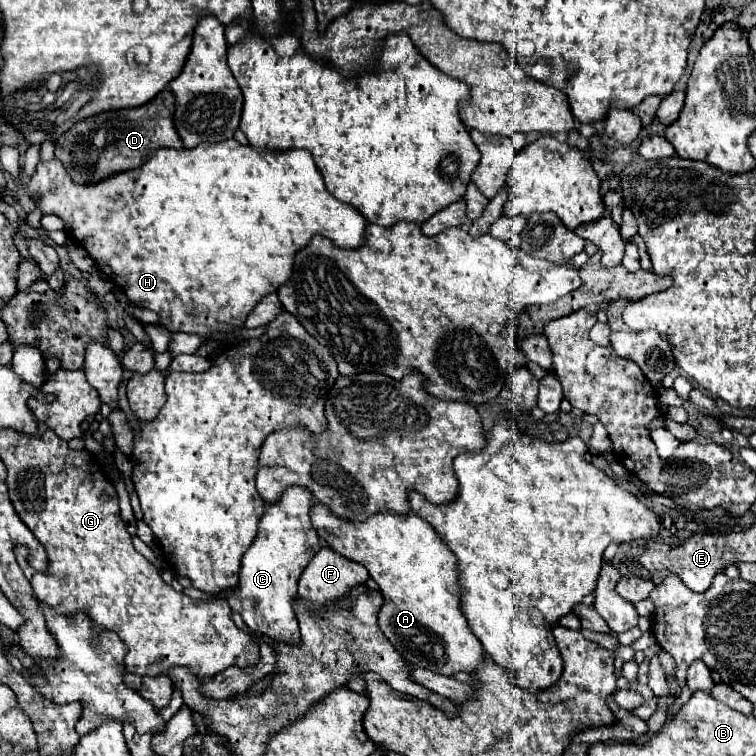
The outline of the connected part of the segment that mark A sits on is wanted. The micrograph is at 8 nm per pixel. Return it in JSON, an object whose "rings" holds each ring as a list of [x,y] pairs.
{"rings":[[[314,502],[312,524],[326,546],[360,562],[380,586],[384,604],[378,614],[378,626],[404,660],[444,676],[470,672],[478,666],[484,650],[460,612],[456,556],[426,520],[412,512],[390,514],[380,510],[366,522],[346,522],[328,506]]]}

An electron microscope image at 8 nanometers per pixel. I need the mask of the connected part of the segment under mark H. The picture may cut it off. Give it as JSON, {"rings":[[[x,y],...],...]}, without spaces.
{"rings":[[[228,138],[222,142],[210,142],[206,146],[196,146],[196,148],[182,148],[182,150],[166,150],[162,146],[162,150],[156,150],[154,156],[142,164],[142,168],[126,170],[122,174],[114,174],[114,178],[104,178],[102,182],[92,182],[82,186],[70,180],[68,170],[62,166],[62,162],[58,162],[58,158],[40,160],[34,176],[28,182],[28,192],[42,214],[54,214],[64,220],[64,230],[68,232],[68,236],[88,252],[98,272],[104,274],[110,282],[114,282],[130,298],[132,304],[160,314],[160,324],[170,330],[200,334],[200,336],[206,336],[210,332],[230,332],[236,326],[244,326],[250,310],[258,304],[258,300],[268,292],[276,292],[290,278],[294,254],[300,248],[304,248],[314,234],[322,234],[330,238],[340,248],[358,248],[364,242],[364,228],[368,224],[368,220],[358,210],[354,210],[354,206],[342,204],[326,190],[322,174],[316,168],[312,154],[308,150],[292,148],[292,150],[268,152],[268,150],[256,150],[250,144],[240,144],[234,138]]]}

